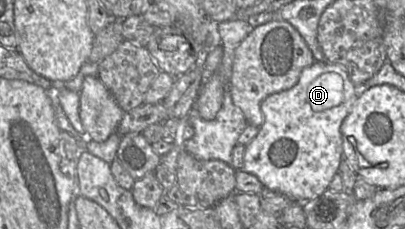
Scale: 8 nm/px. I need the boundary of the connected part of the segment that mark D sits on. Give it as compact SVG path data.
M315 61L302 71L292 88L273 93L262 101L264 122L258 135L246 146L242 170L256 175L265 187L302 205L320 196L330 187L344 157L341 125L357 97L356 86L343 67L328 61Z

